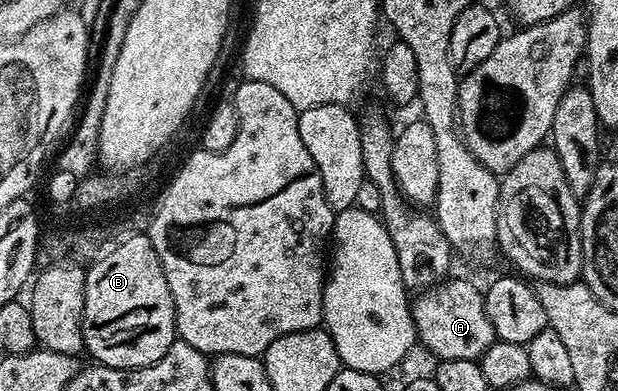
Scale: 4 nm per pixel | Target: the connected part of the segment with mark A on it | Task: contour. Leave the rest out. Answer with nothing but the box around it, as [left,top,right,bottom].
[412,279,495,361]

